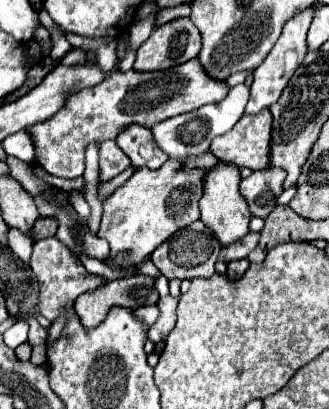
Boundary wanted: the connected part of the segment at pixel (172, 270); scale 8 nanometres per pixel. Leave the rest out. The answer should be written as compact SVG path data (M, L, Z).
M195 221L193 225L187 227L189 235L183 237L181 233L177 237L173 237L171 241L165 241L163 245L159 245L153 253L151 253L151 261L153 265L167 277L167 279L195 279L195 277L211 277L215 273L215 261L219 257L221 251L221 243L209 233L209 229L201 223Z

